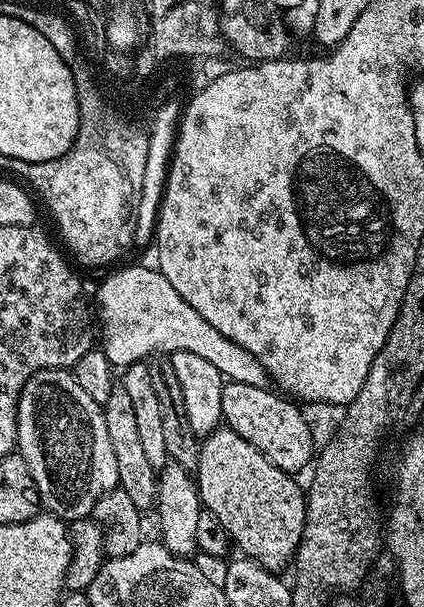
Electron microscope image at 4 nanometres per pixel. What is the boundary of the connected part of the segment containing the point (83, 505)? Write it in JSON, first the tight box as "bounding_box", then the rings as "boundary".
{"bounding_box":[17,368,118,522],"boundary":[[[48,368],[36,372],[25,383],[17,403],[17,448],[27,466],[31,466],[31,478],[35,478],[44,511],[66,522],[88,517],[95,502],[99,502],[99,498],[112,488],[118,487],[115,450],[111,450],[111,437],[107,435],[102,405],[95,403],[91,394],[86,394],[83,386],[75,382],[72,371]]]}

